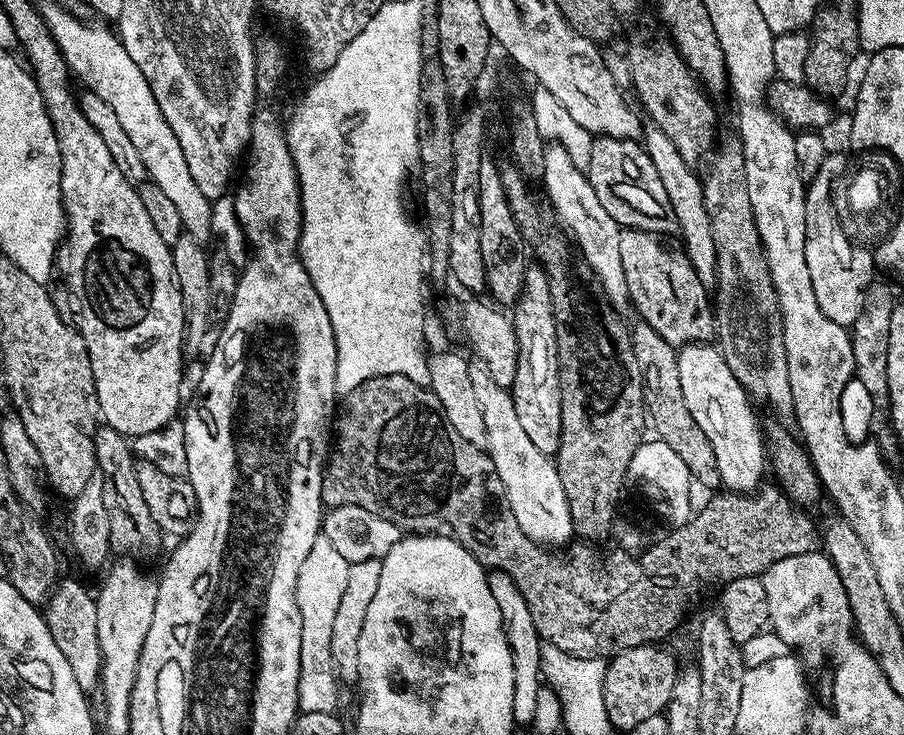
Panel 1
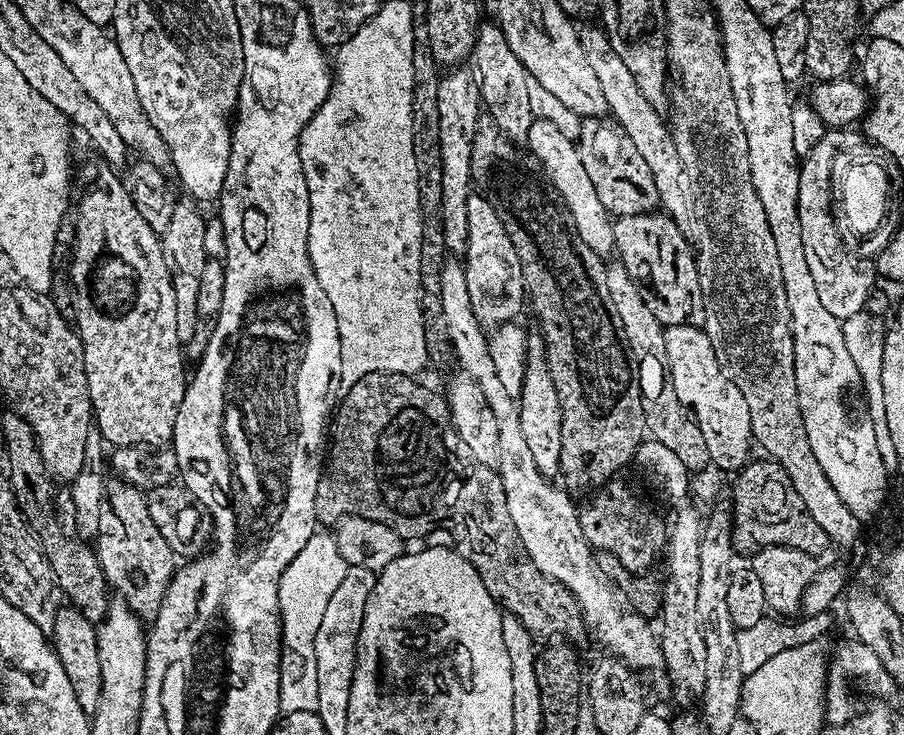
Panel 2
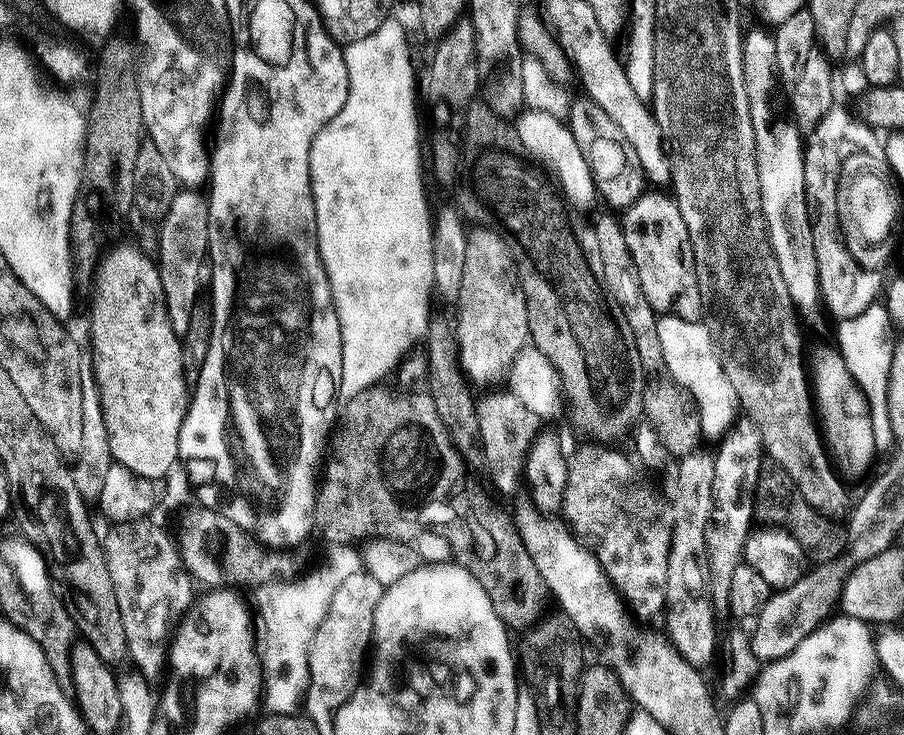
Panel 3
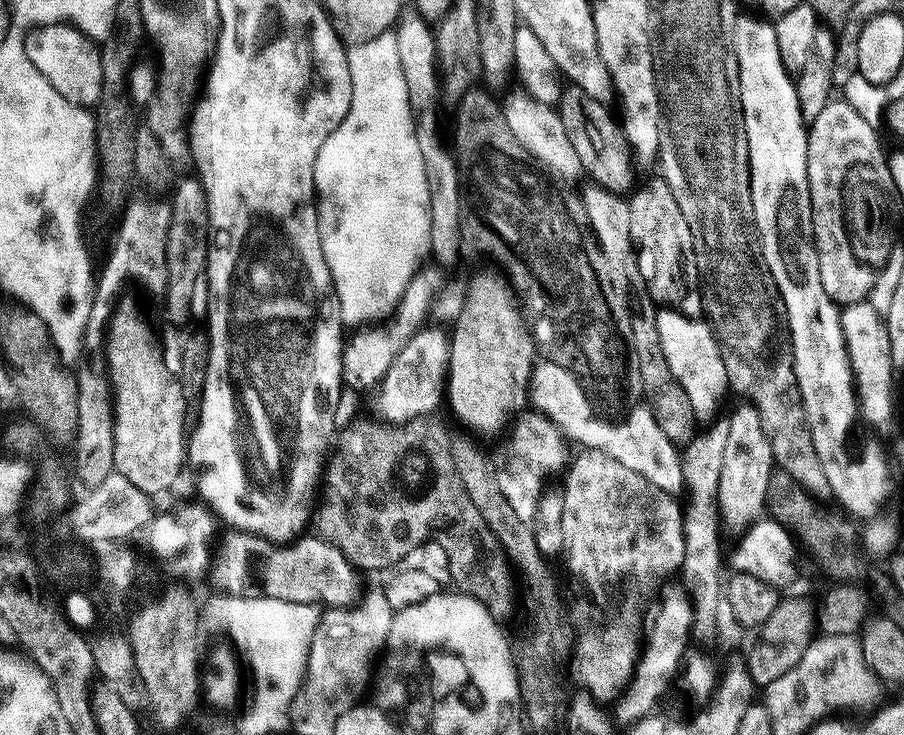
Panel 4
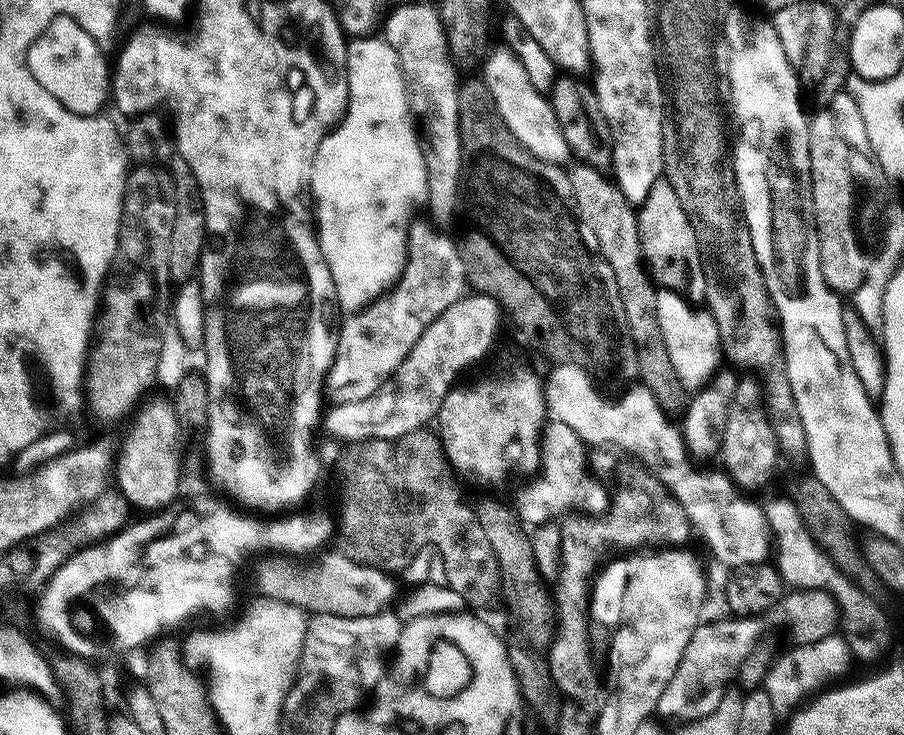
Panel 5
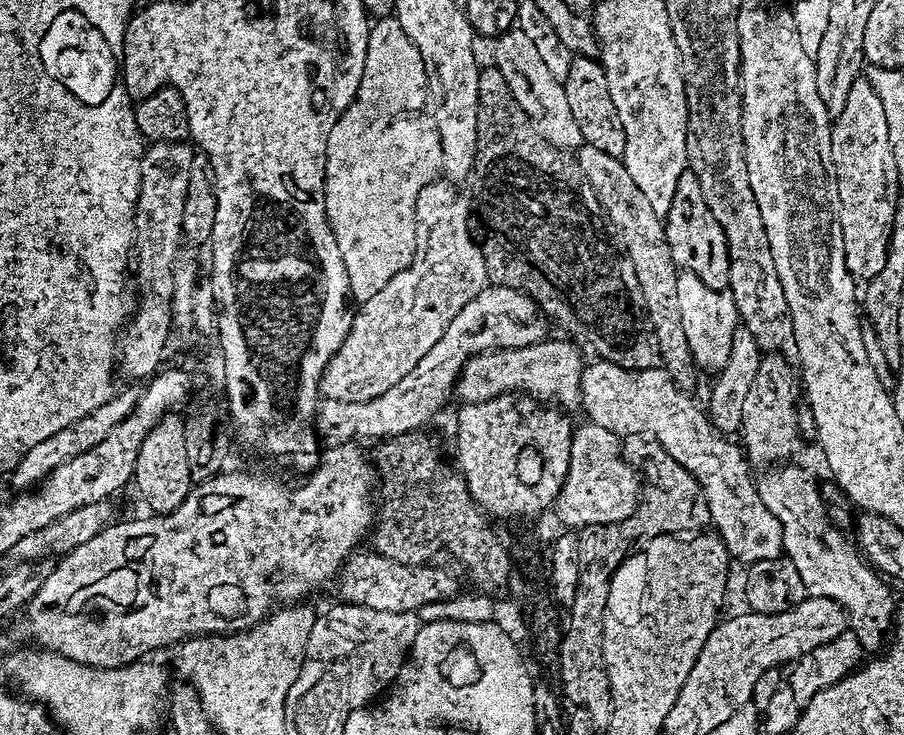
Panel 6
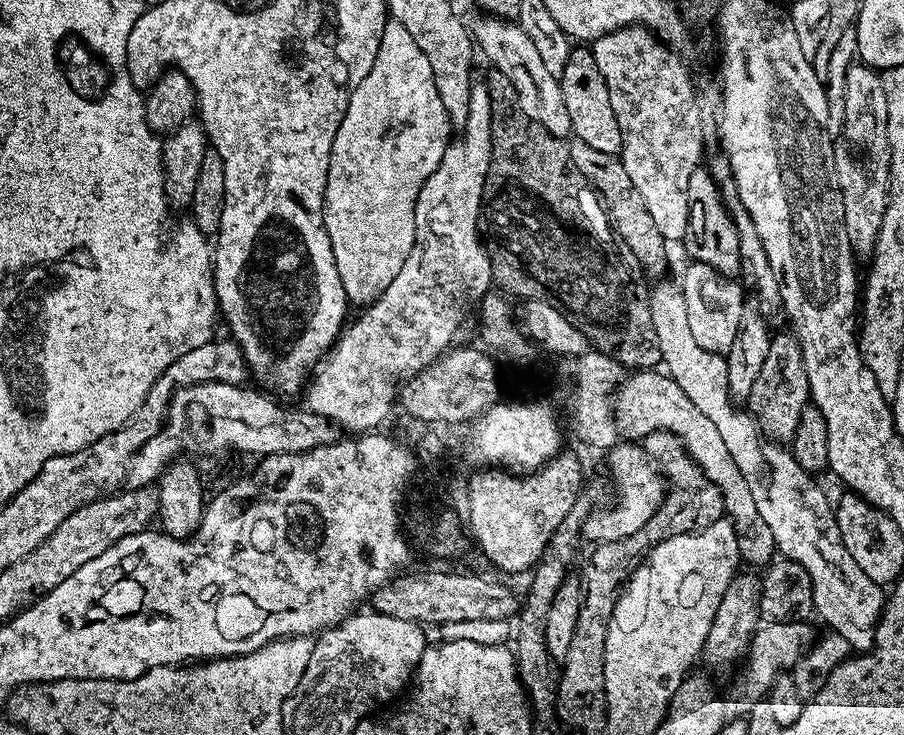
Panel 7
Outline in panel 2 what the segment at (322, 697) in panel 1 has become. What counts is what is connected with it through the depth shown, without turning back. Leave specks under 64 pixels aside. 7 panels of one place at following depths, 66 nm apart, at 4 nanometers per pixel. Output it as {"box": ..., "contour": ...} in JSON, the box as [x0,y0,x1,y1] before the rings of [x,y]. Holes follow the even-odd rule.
{"box":[280,531,347,713],"contour":[[[331,531],[313,532],[310,542],[297,554],[291,566],[280,579],[280,618],[282,621],[282,644],[294,655],[283,661],[280,674],[280,708],[283,713],[306,710],[316,711],[318,706],[318,670],[316,669],[315,642],[320,633],[322,616],[330,602],[330,586],[337,586],[337,573],[346,574],[347,565],[342,564],[336,537]]]}

